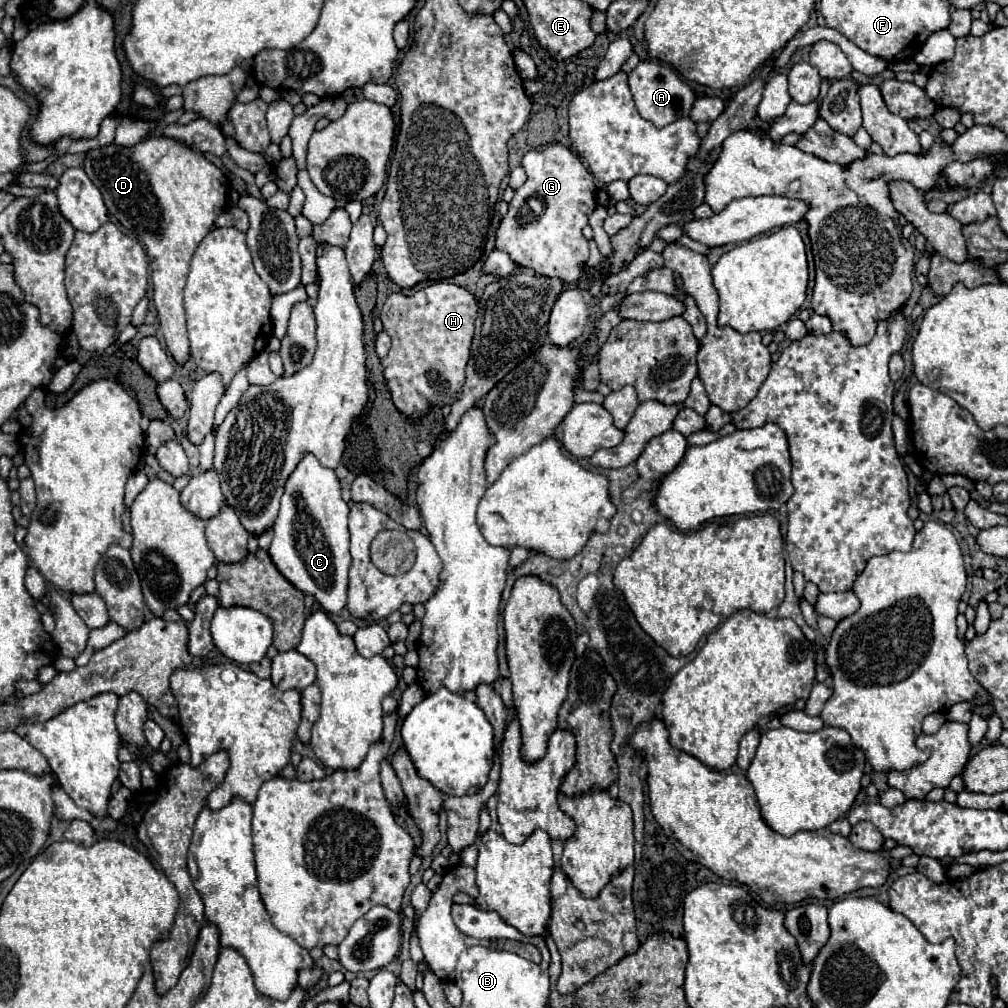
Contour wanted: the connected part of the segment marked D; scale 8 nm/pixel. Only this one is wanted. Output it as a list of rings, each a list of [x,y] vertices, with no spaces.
[[[150,136],[138,142],[132,148],[122,148],[118,144],[110,144],[106,148],[96,148],[86,154],[84,170],[88,178],[100,188],[104,196],[104,204],[108,212],[144,246],[150,258],[152,284],[154,284],[154,306],[158,310],[160,328],[166,340],[166,346],[178,364],[184,364],[190,356],[188,334],[186,334],[186,316],[182,306],[182,290],[186,284],[188,268],[196,246],[202,238],[214,228],[214,218],[222,214],[228,206],[228,178],[216,168],[210,160],[204,158],[198,150],[188,148],[184,142],[166,138],[166,136]]]

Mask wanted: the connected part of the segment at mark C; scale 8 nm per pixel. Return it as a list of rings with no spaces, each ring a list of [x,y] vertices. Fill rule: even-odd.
[[[304,454],[286,480],[268,552],[276,568],[304,594],[312,594],[326,612],[336,614],[346,606],[350,568],[348,504],[340,496],[334,470],[322,466],[314,454]]]

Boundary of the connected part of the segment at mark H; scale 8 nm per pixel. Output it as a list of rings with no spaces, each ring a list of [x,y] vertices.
[[[448,282],[426,286],[414,296],[390,294],[386,298],[380,320],[392,338],[392,348],[382,360],[384,376],[392,392],[392,402],[412,422],[426,414],[430,406],[446,406],[460,396],[476,312],[476,298],[468,290]]]

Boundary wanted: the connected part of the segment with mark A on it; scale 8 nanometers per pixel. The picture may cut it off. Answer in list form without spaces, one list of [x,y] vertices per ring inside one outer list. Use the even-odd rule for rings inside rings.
[[[640,62],[630,74],[628,74],[630,90],[636,102],[636,108],[642,118],[650,120],[656,128],[662,128],[670,122],[676,122],[680,118],[686,118],[692,104],[694,104],[694,92],[686,82],[678,78],[678,74],[666,66],[666,64],[656,64],[656,62]]]

